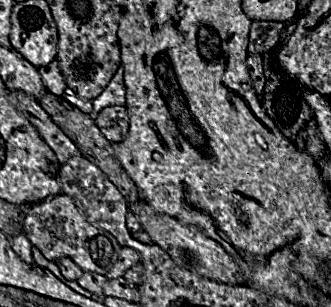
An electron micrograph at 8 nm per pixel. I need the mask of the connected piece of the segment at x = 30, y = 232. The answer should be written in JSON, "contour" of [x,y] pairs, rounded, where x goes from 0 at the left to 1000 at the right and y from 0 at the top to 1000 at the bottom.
{"contour":[[[190,629],[145,642],[82,681],[73,765],[139,844],[169,850],[184,837],[208,837],[254,886],[284,886],[311,899],[350,857],[366,808],[338,762],[272,730],[239,691],[218,648]]]}

